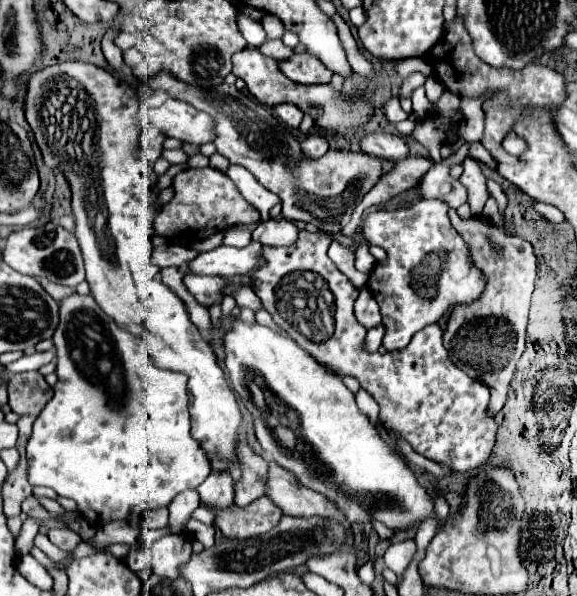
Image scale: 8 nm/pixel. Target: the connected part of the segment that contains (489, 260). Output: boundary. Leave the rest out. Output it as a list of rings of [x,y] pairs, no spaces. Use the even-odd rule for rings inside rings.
[[[449,210],[449,218],[459,236],[465,238],[471,260],[487,278],[487,286],[479,300],[471,302],[471,306],[453,308],[443,332],[443,344],[457,368],[489,388],[491,400],[487,406],[487,414],[497,416],[497,412],[507,402],[511,378],[515,374],[519,358],[525,352],[529,300],[537,272],[535,254],[531,242],[507,234],[503,228],[493,226],[485,218],[461,220],[455,210]],[[489,242],[495,242],[495,248]]]

